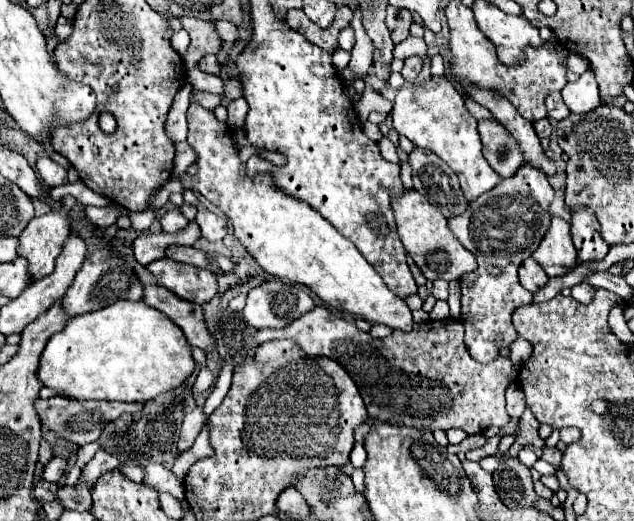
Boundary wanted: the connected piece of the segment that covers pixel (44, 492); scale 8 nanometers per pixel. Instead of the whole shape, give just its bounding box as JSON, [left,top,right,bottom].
[35,481,57,503]

